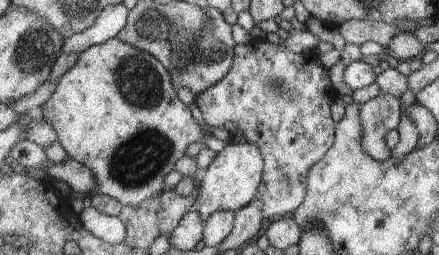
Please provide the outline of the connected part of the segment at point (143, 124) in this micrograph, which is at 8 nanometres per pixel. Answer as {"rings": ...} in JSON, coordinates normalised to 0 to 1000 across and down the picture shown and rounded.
{"rings":[[[264,145],[180,208],[164,267],[128,322],[118,384],[96,412],[96,427],[98,467],[128,510],[146,596],[216,682],[219,733],[205,765],[248,769],[282,808],[317,812],[364,765],[376,690],[394,667],[399,635],[421,604],[433,565],[449,553],[483,565],[481,584],[492,600],[517,565],[465,533],[433,416],[403,384],[390,290],[355,224]]]}

